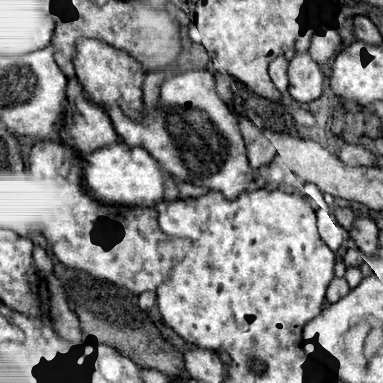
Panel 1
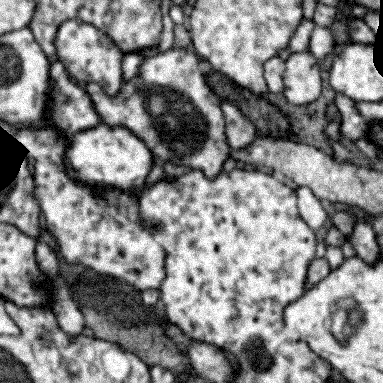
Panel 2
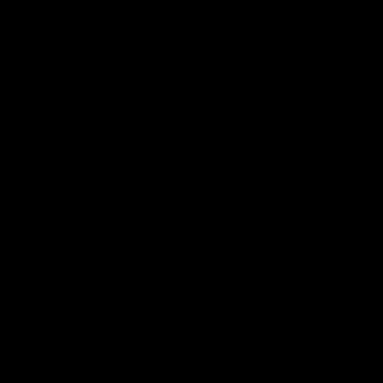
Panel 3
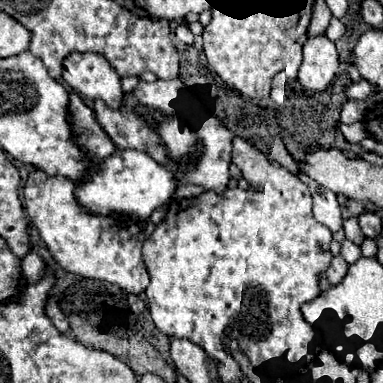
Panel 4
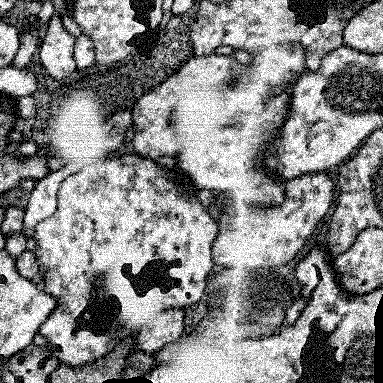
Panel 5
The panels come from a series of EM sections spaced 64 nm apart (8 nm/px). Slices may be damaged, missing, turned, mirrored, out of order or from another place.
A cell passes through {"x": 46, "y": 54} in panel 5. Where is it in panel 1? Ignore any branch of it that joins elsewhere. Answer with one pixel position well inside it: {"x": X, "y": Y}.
{"x": 305, "y": 83}

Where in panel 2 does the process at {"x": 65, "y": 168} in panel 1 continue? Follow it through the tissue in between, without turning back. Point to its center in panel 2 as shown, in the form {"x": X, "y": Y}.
{"x": 129, "y": 242}

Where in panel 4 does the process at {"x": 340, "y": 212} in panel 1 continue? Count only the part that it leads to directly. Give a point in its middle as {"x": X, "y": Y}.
{"x": 370, "y": 223}

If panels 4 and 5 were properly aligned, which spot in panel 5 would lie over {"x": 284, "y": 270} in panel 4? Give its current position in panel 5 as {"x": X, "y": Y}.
{"x": 80, "y": 265}

